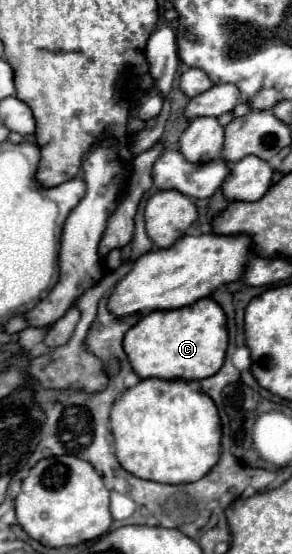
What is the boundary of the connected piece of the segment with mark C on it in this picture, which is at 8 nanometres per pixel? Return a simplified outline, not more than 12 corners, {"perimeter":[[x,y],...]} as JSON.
{"perimeter":[[212,298],[154,310],[124,336],[140,378],[202,380],[224,362]]}

